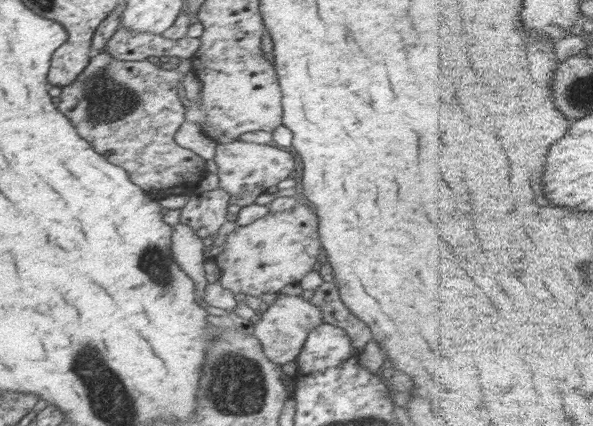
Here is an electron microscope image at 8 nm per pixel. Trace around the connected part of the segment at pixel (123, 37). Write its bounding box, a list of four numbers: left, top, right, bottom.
[104,26,199,62]

